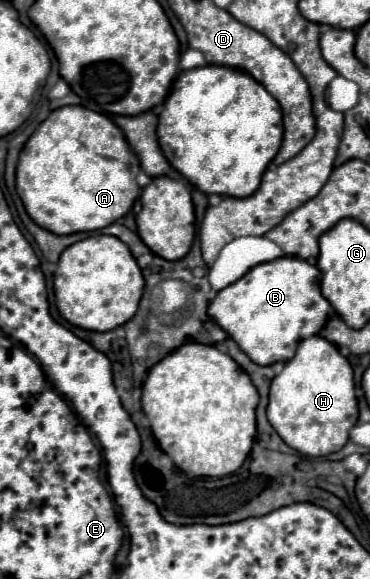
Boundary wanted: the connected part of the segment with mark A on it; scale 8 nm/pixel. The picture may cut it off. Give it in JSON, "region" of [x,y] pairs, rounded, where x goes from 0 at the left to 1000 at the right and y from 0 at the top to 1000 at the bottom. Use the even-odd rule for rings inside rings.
{"region":[[[168,183],[146,190],[81,235],[43,290],[43,328],[59,342],[81,377],[151,404],[249,401],[297,390],[330,377],[378,335],[368,304],[378,297],[378,276],[346,252],[330,225],[281,197],[238,190],[227,183]]]}

